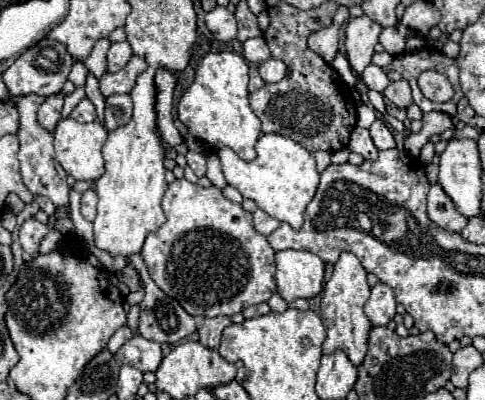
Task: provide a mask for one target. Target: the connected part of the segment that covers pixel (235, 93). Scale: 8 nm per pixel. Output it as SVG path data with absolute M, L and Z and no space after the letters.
M233 52L207 54L195 74L193 84L179 100L179 120L189 132L199 138L209 152L223 146L233 148L243 160L255 158L255 142L261 136L261 122L253 114L247 100L247 64L245 58Z

